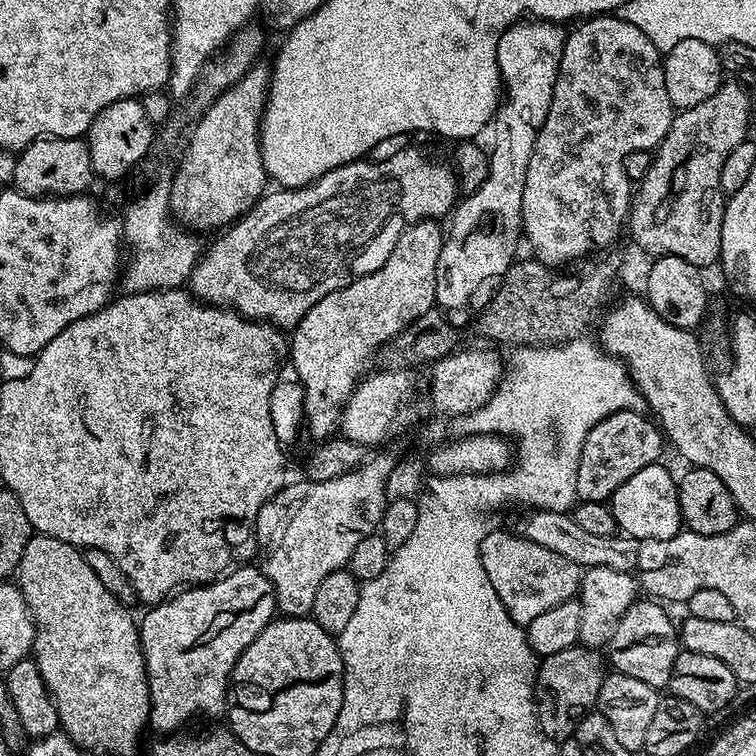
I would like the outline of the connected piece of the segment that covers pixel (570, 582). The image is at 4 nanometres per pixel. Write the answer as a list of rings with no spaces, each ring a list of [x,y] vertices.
[[[489,532],[480,543],[480,561],[486,578],[490,578],[490,586],[494,586],[498,598],[502,598],[502,606],[512,621],[527,626],[538,614],[554,610],[554,606],[579,593],[582,570],[574,562],[562,558],[562,554],[554,554],[554,550],[546,550],[546,546],[538,546],[538,542],[530,542],[525,536],[512,532]]]

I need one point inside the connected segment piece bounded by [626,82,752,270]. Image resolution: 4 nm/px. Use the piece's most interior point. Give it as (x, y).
(677, 210)

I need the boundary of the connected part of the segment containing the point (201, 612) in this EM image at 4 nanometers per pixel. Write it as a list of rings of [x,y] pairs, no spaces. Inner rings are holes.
[[[252,566],[237,567],[235,570],[229,571],[227,574],[213,580],[210,584],[185,587],[183,590],[177,591],[171,598],[163,600],[161,604],[151,605],[147,609],[148,613],[142,618],[139,617],[140,645],[142,646],[142,654],[144,655],[146,670],[148,671],[148,689],[150,690],[150,706],[152,707],[150,724],[153,729],[156,727],[160,734],[179,733],[181,731],[180,727],[187,720],[194,719],[195,716],[216,716],[219,712],[221,715],[225,711],[232,671],[238,662],[238,658],[244,653],[246,646],[250,646],[250,642],[254,642],[254,638],[258,638],[260,631],[277,615],[276,595],[274,594],[274,586],[270,582],[270,578],[266,578],[266,574],[259,567],[248,567]]]

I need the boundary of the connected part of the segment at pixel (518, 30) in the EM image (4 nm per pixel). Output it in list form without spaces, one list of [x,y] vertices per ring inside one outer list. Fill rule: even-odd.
[[[528,18],[512,24],[505,32],[501,32],[496,43],[496,70],[501,84],[499,87],[502,89],[502,99],[496,107],[496,114],[490,125],[492,148],[490,147],[488,152],[488,177],[480,191],[465,195],[452,209],[452,225],[446,228],[442,254],[438,258],[435,307],[444,313],[445,319],[451,324],[471,325],[492,297],[493,289],[484,287],[491,280],[496,282],[503,278],[508,267],[517,259],[516,247],[522,244],[524,227],[522,190],[526,190],[526,170],[530,166],[530,154],[534,150],[538,130],[542,130],[542,122],[546,122],[546,114],[550,112],[550,98],[554,92],[565,35],[565,29],[559,24],[554,24],[550,20]]]

